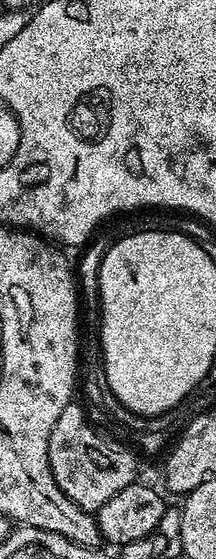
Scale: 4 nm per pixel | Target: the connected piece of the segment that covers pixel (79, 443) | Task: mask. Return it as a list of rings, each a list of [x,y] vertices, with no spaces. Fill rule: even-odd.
[[[73,402],[58,414],[58,422],[54,422],[54,430],[50,430],[48,439],[48,468],[54,474],[54,482],[70,502],[93,514],[106,506],[114,494],[138,480],[135,454],[126,445],[104,436],[107,435],[97,431],[88,419],[85,409]]]

